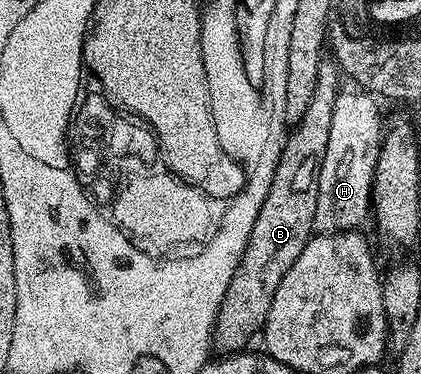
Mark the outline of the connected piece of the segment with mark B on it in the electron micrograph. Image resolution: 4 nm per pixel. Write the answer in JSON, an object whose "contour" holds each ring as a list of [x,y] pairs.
{"contour":[[[323,61],[319,65],[319,78],[315,85],[315,94],[311,96],[307,113],[298,123],[292,124],[281,144],[281,156],[275,165],[275,177],[271,177],[271,189],[267,189],[267,197],[263,201],[263,209],[259,209],[259,217],[255,217],[255,225],[251,225],[251,237],[247,241],[247,249],[231,277],[231,285],[227,285],[227,293],[223,297],[223,305],[217,314],[217,324],[213,327],[212,346],[221,353],[241,353],[246,350],[249,338],[260,332],[267,321],[267,313],[271,313],[271,301],[275,301],[275,289],[279,289],[279,281],[287,277],[287,269],[299,261],[299,253],[307,245],[307,241],[315,234],[315,205],[319,201],[319,173],[323,169],[323,157],[327,157],[327,140],[331,134],[331,116],[335,110],[335,97],[342,86],[342,72],[336,62]]]}

